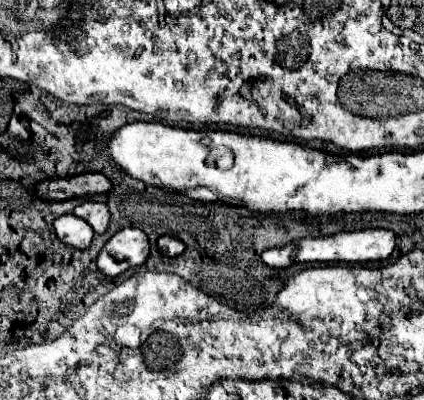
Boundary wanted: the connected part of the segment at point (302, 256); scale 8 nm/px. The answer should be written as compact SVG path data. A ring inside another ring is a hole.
M369 228L359 232L339 232L325 238L305 238L283 248L271 248L261 254L261 260L271 268L289 268L295 260L307 262L369 262L369 260L387 260L395 248L395 234L383 228Z

